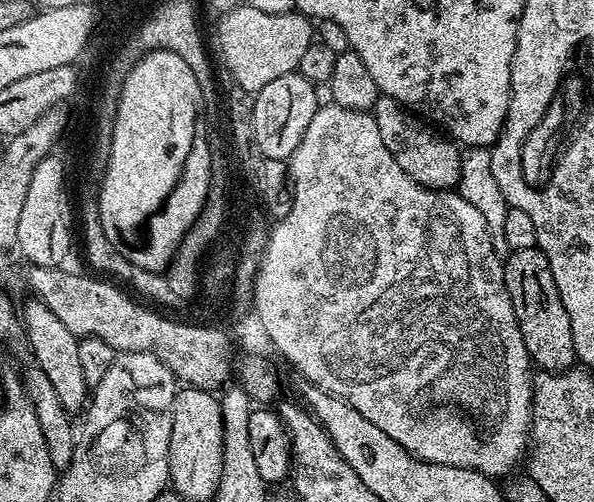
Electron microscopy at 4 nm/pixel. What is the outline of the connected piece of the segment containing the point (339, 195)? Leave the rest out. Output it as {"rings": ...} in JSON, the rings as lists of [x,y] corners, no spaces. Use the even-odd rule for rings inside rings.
{"rings":[[[336,105],[318,106],[315,117],[311,117],[311,125],[307,125],[307,133],[303,133],[303,141],[299,141],[299,145],[295,149],[293,158],[288,160],[288,178],[291,180],[293,200],[291,201],[291,211],[287,213],[282,219],[276,220],[275,226],[269,232],[269,243],[266,245],[266,251],[261,256],[261,267],[258,270],[258,277],[254,285],[254,301],[252,306],[257,309],[255,312],[255,318],[262,325],[264,331],[264,338],[270,339],[273,342],[273,347],[306,379],[307,382],[313,383],[312,385],[316,390],[326,391],[329,395],[338,395],[344,403],[350,403],[357,412],[363,417],[367,417],[367,421],[371,421],[375,425],[379,425],[379,429],[383,429],[383,433],[387,433],[387,437],[391,437],[399,445],[403,445],[403,449],[407,449],[411,454],[416,455],[418,459],[425,460],[425,453],[423,453],[423,447],[435,447],[437,445],[437,451],[441,451],[439,447],[443,443],[449,443],[449,445],[461,445],[463,441],[463,435],[461,435],[461,429],[467,431],[467,435],[477,435],[481,431],[477,431],[477,421],[475,421],[475,411],[481,411],[481,427],[489,427],[491,421],[505,421],[505,431],[509,433],[511,431],[511,441],[513,441],[513,431],[519,429],[517,425],[521,423],[521,428],[526,432],[531,427],[531,386],[532,376],[531,360],[527,353],[527,345],[523,341],[523,333],[519,333],[519,321],[515,317],[515,309],[511,305],[511,297],[507,293],[507,285],[505,284],[505,264],[502,256],[495,249],[491,249],[491,233],[487,233],[487,221],[483,221],[483,217],[479,213],[479,209],[475,209],[475,205],[467,205],[467,201],[463,201],[463,197],[458,195],[456,190],[450,189],[447,191],[432,191],[427,189],[423,185],[419,185],[415,181],[411,181],[411,177],[407,177],[407,173],[403,173],[403,169],[399,169],[399,161],[395,161],[395,157],[387,149],[387,145],[383,145],[383,137],[379,137],[379,125],[373,120],[372,114],[368,111],[352,111],[351,109],[343,109]],[[445,415],[447,415],[447,421],[451,419],[467,419],[467,427],[463,427],[463,421],[459,425],[449,425],[447,429],[453,433],[451,437],[443,435],[443,443],[439,439],[439,423],[435,425],[435,421],[445,421]]]}

